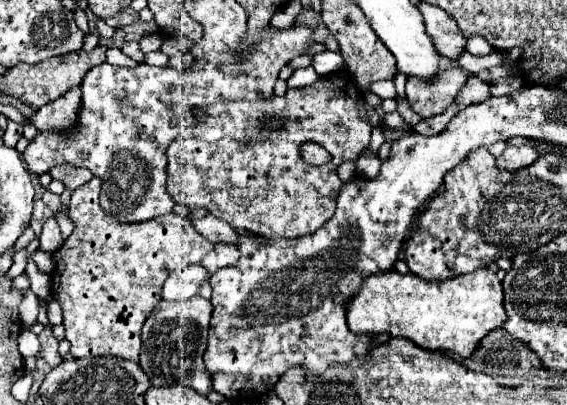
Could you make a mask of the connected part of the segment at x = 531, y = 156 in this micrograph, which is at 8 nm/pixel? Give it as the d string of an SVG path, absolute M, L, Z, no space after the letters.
M524 144L524 146L508 146L496 164L500 170L514 172L534 164L536 160L538 160L538 152L530 144Z

